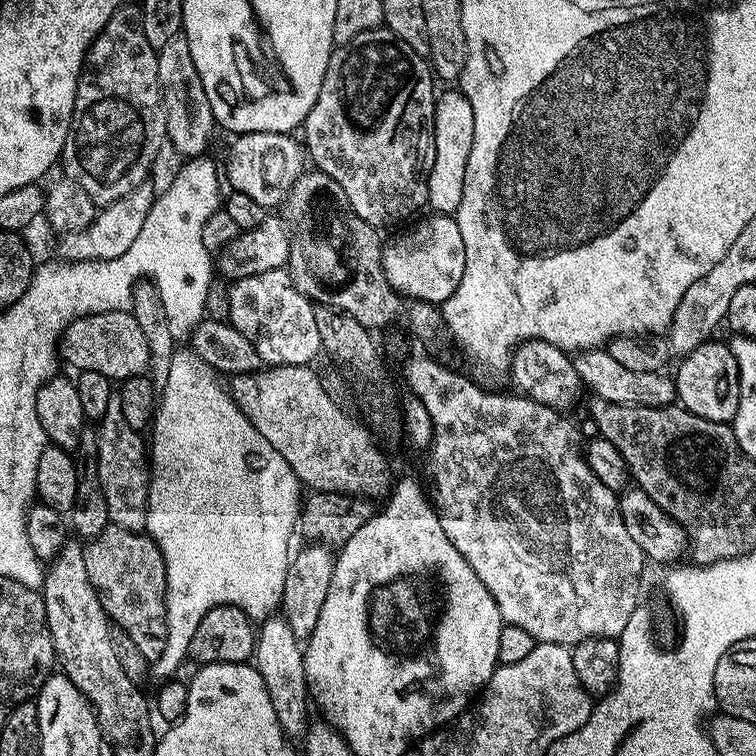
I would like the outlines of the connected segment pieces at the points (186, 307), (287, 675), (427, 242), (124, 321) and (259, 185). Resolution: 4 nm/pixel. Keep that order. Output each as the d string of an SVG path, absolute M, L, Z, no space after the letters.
M202 155L200 157L191 157L184 162L184 166L180 169L177 169L177 172L173 175L173 178L169 181L168 187L161 195L160 193L153 199L153 204L150 210L147 212L146 219L142 224L141 233L138 234L137 238L134 240L133 245L126 250L125 256L132 256L132 268L136 270L141 276L151 278L151 281L155 283L157 290L161 297L165 300L163 302L163 309L166 311L166 320L169 323L170 336L174 338L177 342L186 342L189 341L194 334L194 331L197 325L200 324L200 321L205 317L205 304L206 297L209 294L209 288L212 285L212 281L216 276L216 268L214 265L213 255L206 250L206 246L202 243L202 229L204 228L206 222L209 221L210 217L213 214L221 209L224 197L224 189L222 190L220 186L220 180L222 184L222 176L218 174L218 168L215 162L210 159L209 155Z
M272 614L259 625L254 666L266 682L266 690L274 702L274 712L285 733L303 733L306 728L304 699L310 696L308 675L304 672L304 649L283 615Z
M430 214L410 230L383 245L383 270L389 284L416 299L443 304L458 288L465 273L465 247L455 217Z
M100 312L78 317L61 333L58 356L76 368L77 373L97 372L113 382L143 376L148 371L146 338L131 312Z
M241 132L233 140L236 141L228 156L228 176L226 172L231 191L254 198L266 210L275 209L275 204L283 205L306 171L306 152L301 141L286 132Z

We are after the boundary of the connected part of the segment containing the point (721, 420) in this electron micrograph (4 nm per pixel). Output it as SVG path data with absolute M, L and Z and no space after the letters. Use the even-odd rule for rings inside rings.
M709 342L698 346L689 356L679 361L680 369L674 373L676 382L676 400L679 407L687 412L692 412L698 418L706 418L715 424L728 424L735 418L735 411L739 406L739 370L732 357L731 350L727 343L716 344Z

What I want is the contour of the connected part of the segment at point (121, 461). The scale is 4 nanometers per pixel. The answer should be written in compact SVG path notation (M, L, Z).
M116 394L110 398L110 410L105 414L103 420L99 421L98 428L100 428L100 437L96 440L94 475L100 479L102 494L106 494L109 521L118 528L125 528L131 532L141 531L148 513L148 482L150 479L150 456L146 451L145 437L131 428L126 423L126 418L122 418L122 402L119 395Z

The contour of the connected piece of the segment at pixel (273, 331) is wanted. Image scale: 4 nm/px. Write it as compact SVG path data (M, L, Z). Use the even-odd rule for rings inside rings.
M284 268L250 274L229 287L230 314L228 320L258 350L265 365L311 365L316 355L321 355L317 323L314 322L314 304L292 284L292 277Z

